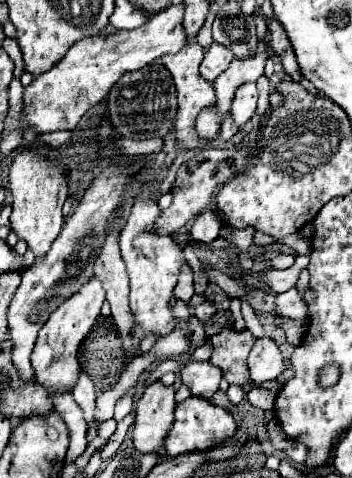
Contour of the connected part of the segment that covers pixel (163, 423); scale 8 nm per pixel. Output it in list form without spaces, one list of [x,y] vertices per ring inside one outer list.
[[[160,380],[152,382],[136,404],[134,422],[134,448],[142,452],[158,452],[164,456],[164,436],[174,422],[174,386],[166,386]]]

